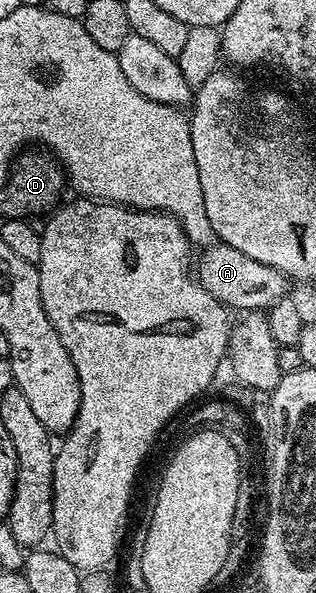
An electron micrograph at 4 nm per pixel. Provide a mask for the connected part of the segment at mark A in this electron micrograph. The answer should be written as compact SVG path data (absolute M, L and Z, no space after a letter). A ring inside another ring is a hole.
M221 243L212 244L199 254L196 277L216 300L231 310L240 310L240 313L267 311L289 294L290 281L280 270L247 257L246 253L239 252L233 246Z

